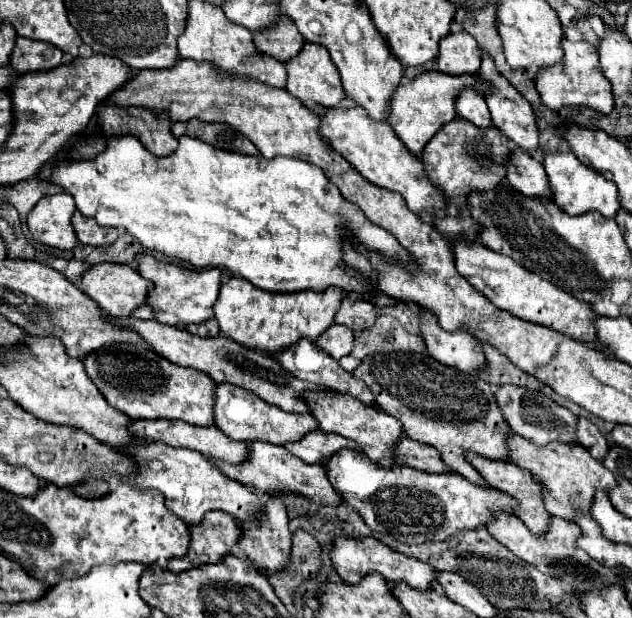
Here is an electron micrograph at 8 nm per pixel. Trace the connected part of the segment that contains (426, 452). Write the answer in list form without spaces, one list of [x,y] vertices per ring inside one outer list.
[[[405,438],[405,442],[401,442],[401,446],[397,448],[397,458],[401,458],[403,464],[413,466],[415,470],[435,472],[435,474],[451,472],[449,466],[441,460],[441,454],[433,446],[411,438]]]

